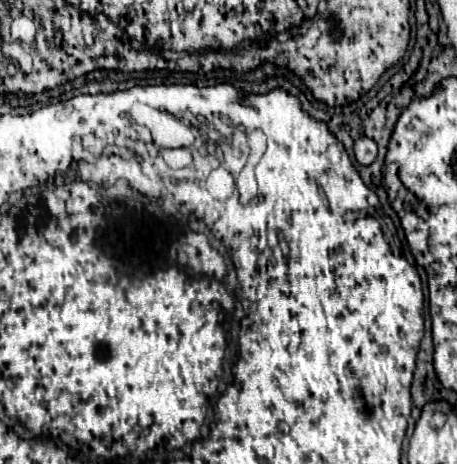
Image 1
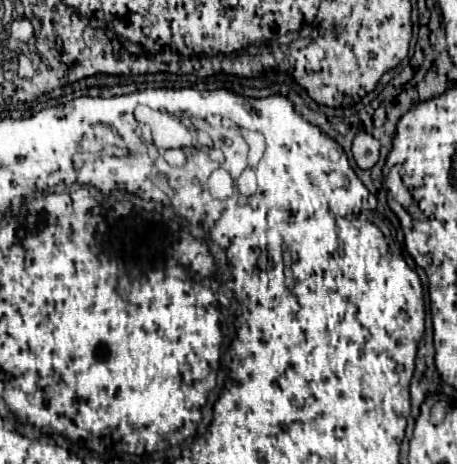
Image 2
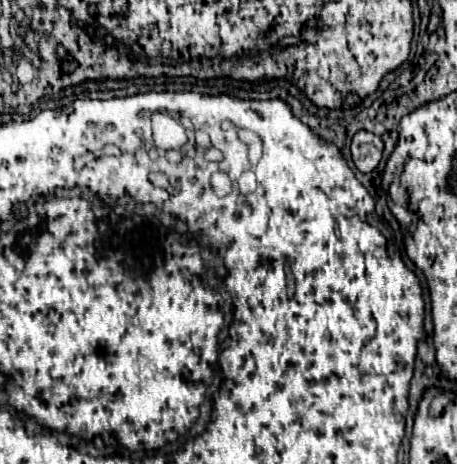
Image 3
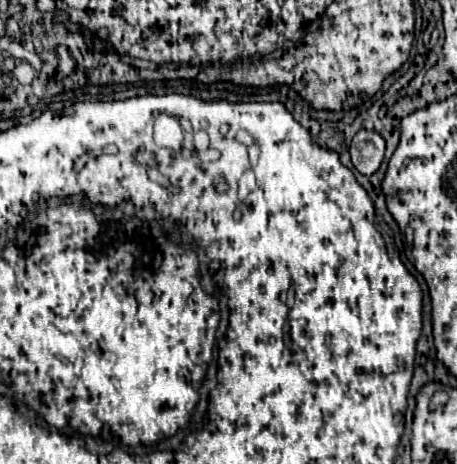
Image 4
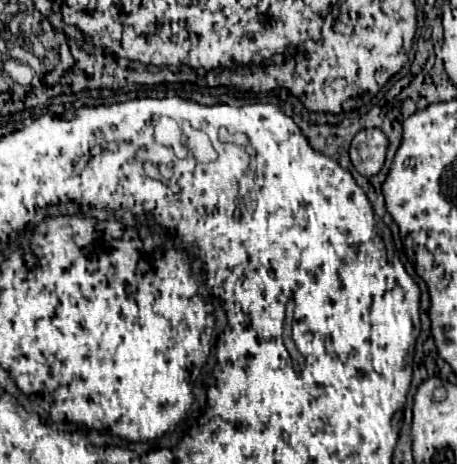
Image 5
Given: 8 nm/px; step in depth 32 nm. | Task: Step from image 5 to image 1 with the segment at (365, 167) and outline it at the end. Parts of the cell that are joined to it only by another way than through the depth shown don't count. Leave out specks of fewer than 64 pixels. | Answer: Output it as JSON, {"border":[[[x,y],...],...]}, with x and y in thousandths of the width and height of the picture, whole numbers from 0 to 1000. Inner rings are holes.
{"border":[[[788,293],[775,306],[775,336],[779,336],[783,353],[810,358],[827,336],[827,310],[805,293]]]}

